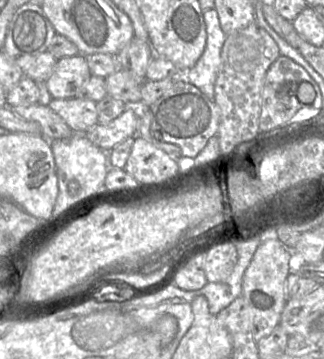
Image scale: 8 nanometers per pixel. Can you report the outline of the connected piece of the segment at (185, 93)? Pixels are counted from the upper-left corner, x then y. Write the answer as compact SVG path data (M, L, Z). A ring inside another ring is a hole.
M181 73L179 75L178 80L172 86L172 88L169 89L167 92L165 92L154 104L152 104L150 107L139 107L139 108L148 108L149 111L151 112L150 131L151 131L151 134L153 135L153 137L159 141L177 145L181 150L181 156L186 157L186 158L187 157L191 157L191 158L196 157L201 152L201 150L205 147L208 140L212 136L215 136L218 132L218 127L219 127L219 123L220 123L220 110L219 110L218 106L214 103L213 100L210 100L209 98L207 98L207 96L205 96L196 86L189 83L185 78L183 78L181 76Z

